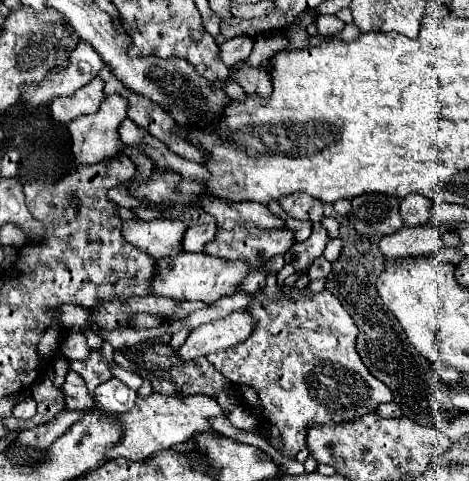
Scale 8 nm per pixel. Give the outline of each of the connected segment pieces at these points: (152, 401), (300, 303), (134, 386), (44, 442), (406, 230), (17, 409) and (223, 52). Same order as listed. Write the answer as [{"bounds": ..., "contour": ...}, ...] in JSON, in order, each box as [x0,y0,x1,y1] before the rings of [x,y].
[{"bounds":[108,394,226,460],"contour":[[[152,394],[156,398],[138,398],[136,406],[128,414],[112,414],[120,420],[124,428],[122,444],[108,451],[108,460],[124,456],[128,460],[144,460],[160,450],[168,450],[176,444],[188,442],[198,434],[210,432],[212,424],[210,418],[226,416],[226,410],[216,402],[212,396],[196,394],[196,396],[164,396],[164,394]]]},{"bounds":[208,288,392,458],"contour":[[[282,288],[284,296],[280,300],[264,300],[256,296],[252,302],[250,312],[258,320],[258,328],[250,340],[222,350],[208,356],[210,364],[226,376],[234,384],[248,384],[252,386],[264,406],[264,412],[274,424],[284,440],[284,454],[294,458],[306,446],[306,428],[314,424],[328,424],[328,422],[346,422],[356,416],[364,416],[368,412],[376,412],[376,406],[382,402],[392,400],[392,392],[386,384],[376,380],[368,368],[362,364],[356,352],[356,336],[358,328],[350,314],[342,308],[334,294],[320,292],[308,296],[296,288]]]},{"bounds":[110,362,143,391],"contour":[[[112,362],[110,366],[112,366],[113,376],[124,382],[132,390],[137,391],[143,384],[143,379],[139,375],[121,368],[116,362]]]},{"bounds":[14,410,84,448],"contour":[[[66,410],[62,416],[56,416],[48,424],[42,424],[42,426],[26,430],[26,432],[20,432],[16,436],[14,446],[18,446],[18,448],[30,448],[30,446],[32,448],[48,448],[58,436],[62,436],[62,432],[66,432],[66,428],[70,428],[82,416],[84,414],[80,414],[80,412]]]},{"bounds":[378,226,444,258],"contour":[[[404,226],[400,232],[384,236],[378,248],[384,258],[404,258],[404,256],[422,256],[436,252],[444,248],[444,242],[434,228]]]},{"bounds":[12,398,36,420],"contour":[[[26,398],[26,400],[20,400],[14,408],[12,408],[12,416],[18,418],[18,420],[28,420],[30,416],[36,414],[36,404],[32,398]]]},{"bounds":[218,36,252,68],"contour":[[[236,36],[236,38],[230,38],[226,40],[220,50],[218,50],[218,56],[222,58],[222,62],[232,68],[238,60],[246,60],[248,54],[252,52],[252,38],[248,36]]]}]

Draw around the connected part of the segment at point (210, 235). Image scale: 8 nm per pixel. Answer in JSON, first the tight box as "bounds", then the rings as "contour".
{"bounds":[182,222,218,252],"contour":[[[214,222],[188,228],[186,234],[184,234],[184,238],[182,238],[182,248],[186,252],[202,252],[204,246],[214,240],[216,230],[218,230],[218,226]]]}

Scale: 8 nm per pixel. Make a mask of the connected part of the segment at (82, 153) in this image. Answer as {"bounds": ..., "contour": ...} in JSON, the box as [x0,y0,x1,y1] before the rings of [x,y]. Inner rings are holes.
{"bounds":[68,92,130,164],"contour":[[[116,92],[106,94],[98,112],[80,116],[68,124],[68,130],[72,136],[72,152],[74,152],[76,162],[94,164],[94,162],[102,162],[106,158],[112,158],[112,156],[116,156],[116,152],[120,152],[120,140],[118,140],[116,128],[124,118],[128,118],[128,108],[130,108],[130,102],[124,96],[120,96]]]}

